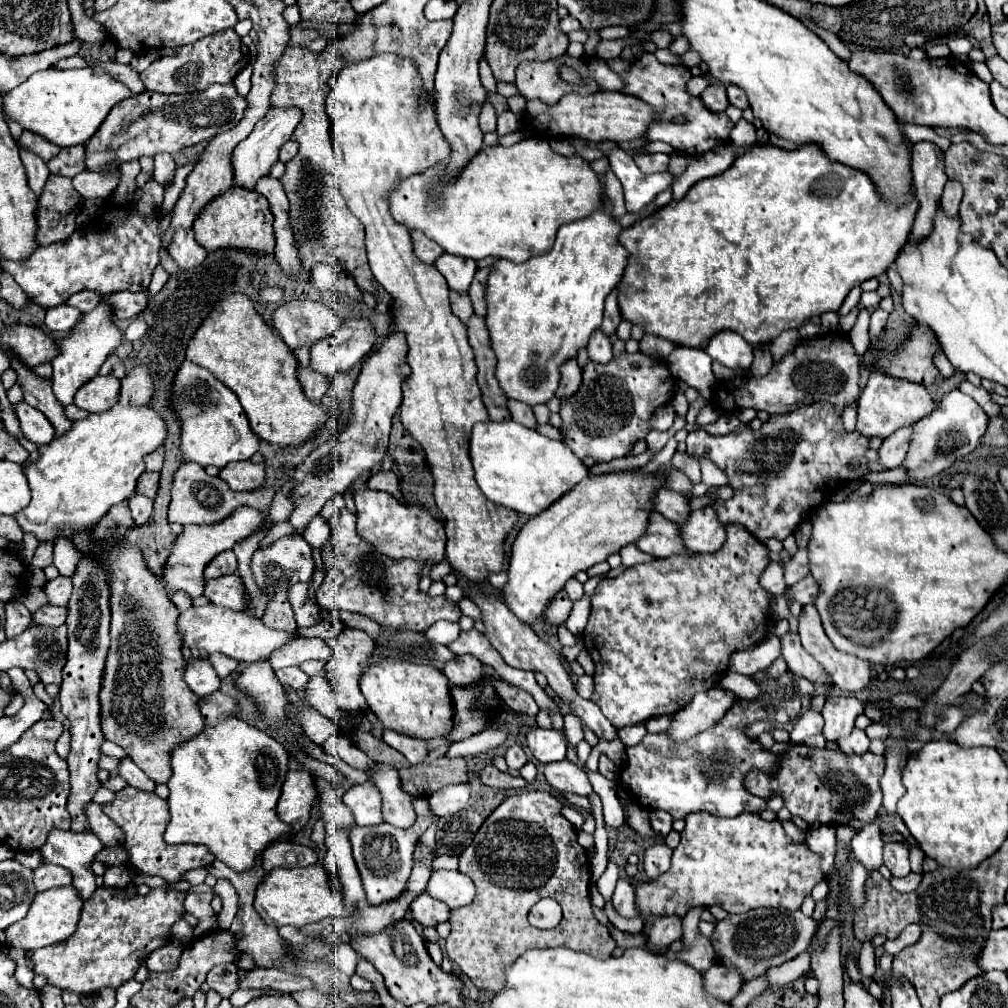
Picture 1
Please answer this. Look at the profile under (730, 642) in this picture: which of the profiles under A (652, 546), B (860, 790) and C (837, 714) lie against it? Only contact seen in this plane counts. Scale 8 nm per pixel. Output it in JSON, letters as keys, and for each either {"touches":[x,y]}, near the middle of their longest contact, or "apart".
{"A":{"touches":[672,554]},"B":"apart","C":"apart"}

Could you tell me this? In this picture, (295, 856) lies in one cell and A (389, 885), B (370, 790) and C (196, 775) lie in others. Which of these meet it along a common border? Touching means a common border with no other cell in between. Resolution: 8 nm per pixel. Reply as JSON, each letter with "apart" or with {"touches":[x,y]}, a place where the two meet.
{"A":"apart","B":"apart","C":{"touches":[271,844]}}

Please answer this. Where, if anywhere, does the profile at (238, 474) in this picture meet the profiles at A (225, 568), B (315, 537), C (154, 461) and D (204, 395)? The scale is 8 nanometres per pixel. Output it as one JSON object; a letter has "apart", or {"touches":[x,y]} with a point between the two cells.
{"A":"apart","B":"apart","C":"apart","D":{"touches":[234,461]}}

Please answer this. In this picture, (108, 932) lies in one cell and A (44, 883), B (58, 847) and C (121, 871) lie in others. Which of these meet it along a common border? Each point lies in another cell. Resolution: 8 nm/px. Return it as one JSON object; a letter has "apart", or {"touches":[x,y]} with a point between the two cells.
{"A":"apart","B":{"touches":[91,896]},"C":{"touches":[113,886]}}

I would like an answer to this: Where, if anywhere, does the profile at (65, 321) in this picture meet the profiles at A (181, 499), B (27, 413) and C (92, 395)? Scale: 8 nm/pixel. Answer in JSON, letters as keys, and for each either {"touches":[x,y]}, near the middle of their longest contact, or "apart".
{"A":"apart","B":"apart","C":"apart"}

